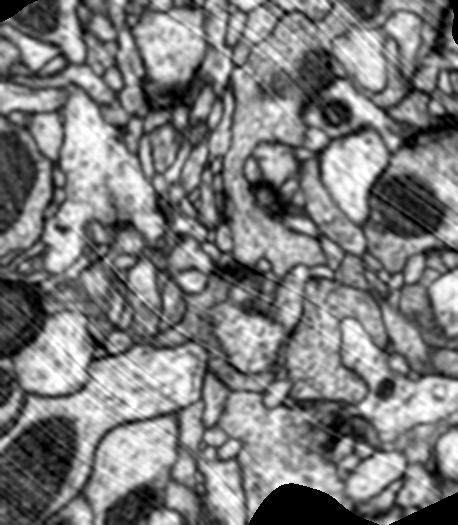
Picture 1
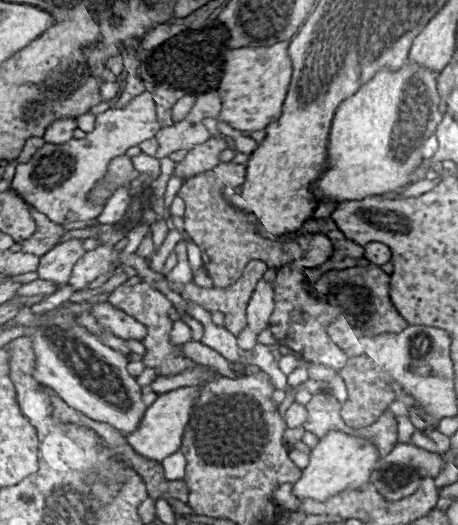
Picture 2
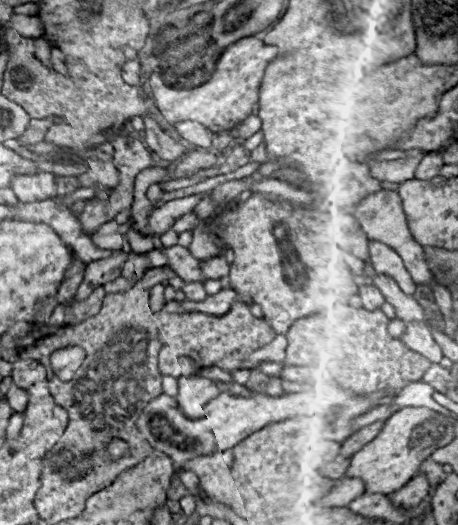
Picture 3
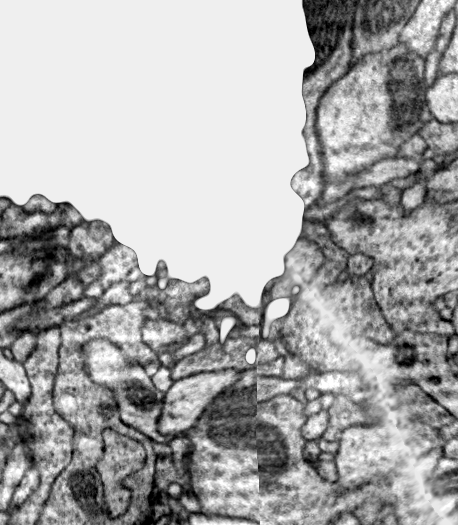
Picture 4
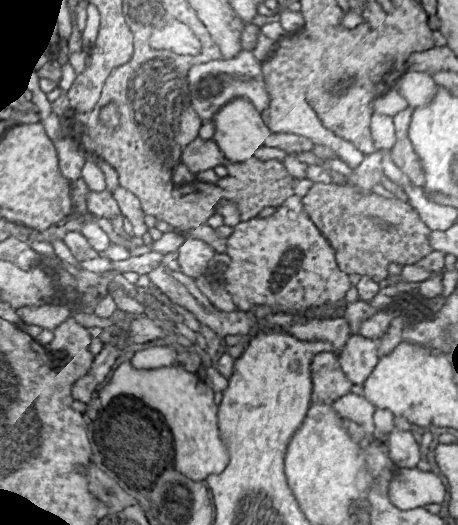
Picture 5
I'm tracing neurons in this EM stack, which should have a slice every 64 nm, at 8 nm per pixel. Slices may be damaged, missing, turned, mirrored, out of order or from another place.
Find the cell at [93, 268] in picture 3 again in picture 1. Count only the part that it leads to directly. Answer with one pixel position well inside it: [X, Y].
[202, 106]

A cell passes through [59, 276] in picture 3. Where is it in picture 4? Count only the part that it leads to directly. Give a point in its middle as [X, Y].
[3, 283]

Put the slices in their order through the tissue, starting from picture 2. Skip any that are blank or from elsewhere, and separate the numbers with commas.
2, 4, 1, 5, 3

